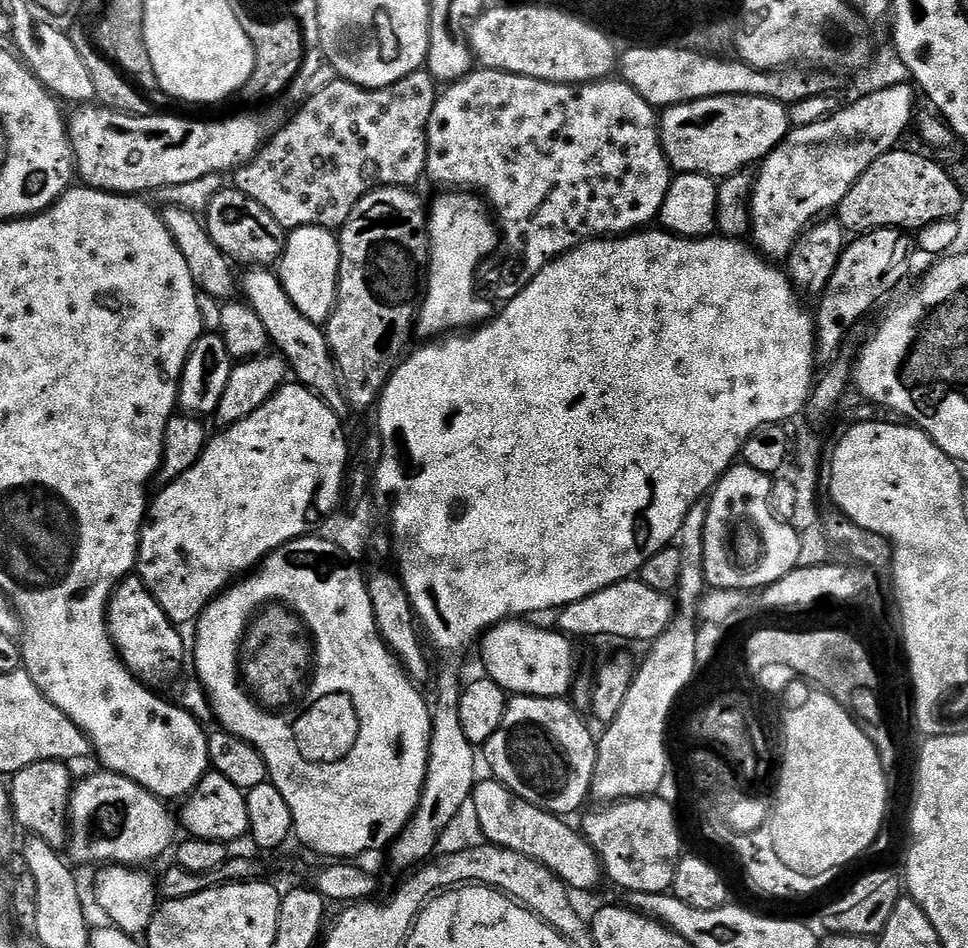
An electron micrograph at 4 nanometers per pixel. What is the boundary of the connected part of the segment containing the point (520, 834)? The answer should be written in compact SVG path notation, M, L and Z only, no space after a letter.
M495 778L481 779L472 792L470 812L476 815L476 824L489 845L514 850L545 865L569 889L588 892L603 879L603 868L595 850L581 831L571 828L567 819L547 812L514 794L503 782Z

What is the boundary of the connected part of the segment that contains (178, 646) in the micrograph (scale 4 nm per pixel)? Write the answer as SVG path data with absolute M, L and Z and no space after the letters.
M125 576L120 581L108 601L108 634L116 645L120 659L136 675L137 680L149 686L171 685L181 675L179 672L184 668L184 640L180 632L181 629L173 624L162 606L158 606L150 590L146 590L139 576Z

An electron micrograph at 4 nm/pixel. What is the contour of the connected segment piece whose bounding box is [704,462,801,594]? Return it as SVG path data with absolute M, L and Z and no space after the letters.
M737 462L720 477L716 487L712 489L708 500L708 517L704 535L704 569L709 589L738 590L745 594L751 593L751 588L766 590L797 567L801 533L797 532L791 524L784 528L784 556L776 556L776 552L768 552L768 556L762 554L761 560L757 562L756 572L745 574L735 572L727 555L726 522L736 519L738 522L748 520L753 524L756 521L756 512L752 512L752 508L760 504L760 496L774 496L772 480L773 477L769 473L759 472L751 468L749 464Z

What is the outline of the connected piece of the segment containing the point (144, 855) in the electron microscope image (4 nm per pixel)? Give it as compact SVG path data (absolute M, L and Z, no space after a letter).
M107 770L99 771L93 776L86 777L81 784L79 781L72 789L72 803L68 806L68 843L66 845L71 863L73 865L100 864L96 866L148 866L151 860L156 860L167 852L169 855L170 849L178 840L176 837L178 820L174 812L168 809L171 807L142 786L138 786L138 782Z

